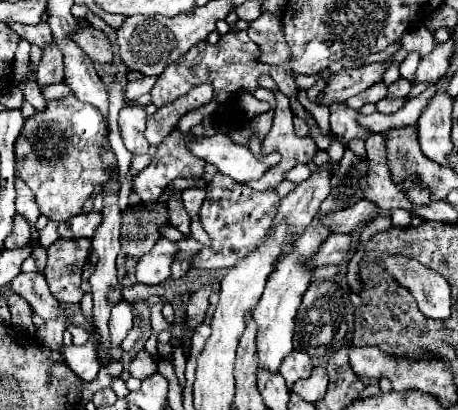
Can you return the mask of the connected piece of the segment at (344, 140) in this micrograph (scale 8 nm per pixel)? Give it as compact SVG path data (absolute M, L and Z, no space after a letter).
M346 103L342 105L332 105L330 107L330 129L328 129L328 135L336 141L340 141L342 145L348 145L352 139L368 139L370 133L366 129L362 129L358 125L358 115L360 113L354 113L354 109L346 107Z

